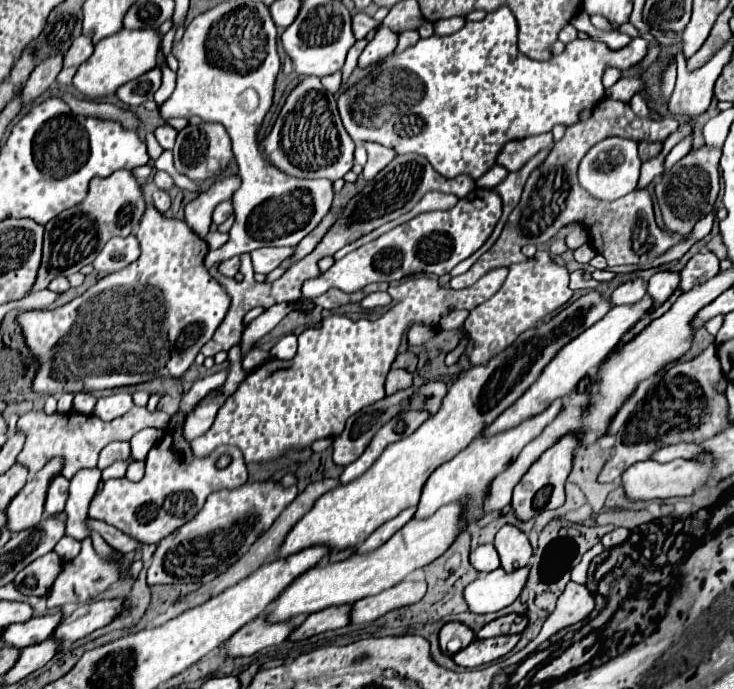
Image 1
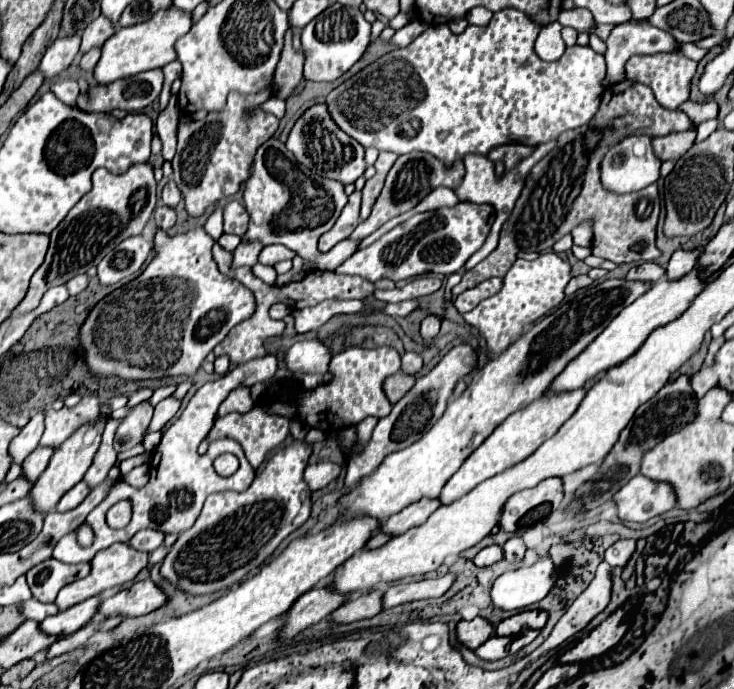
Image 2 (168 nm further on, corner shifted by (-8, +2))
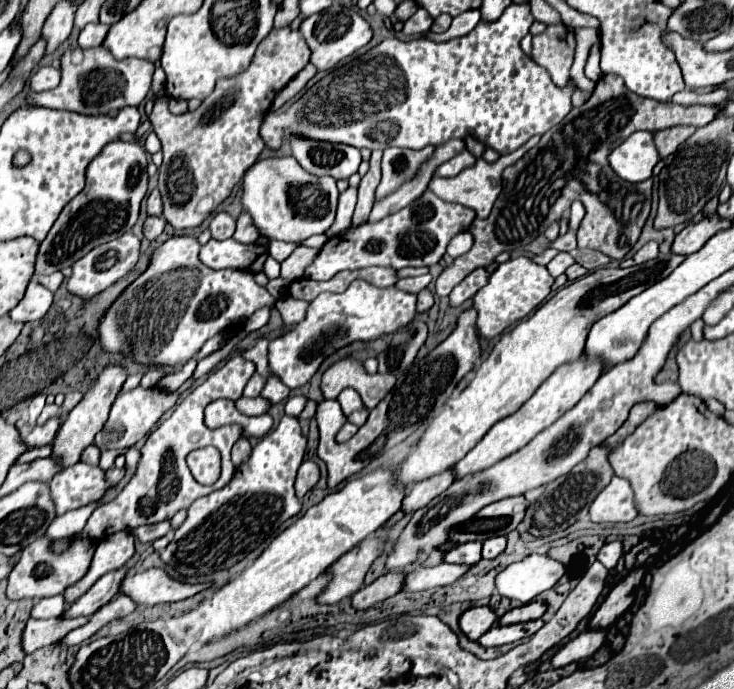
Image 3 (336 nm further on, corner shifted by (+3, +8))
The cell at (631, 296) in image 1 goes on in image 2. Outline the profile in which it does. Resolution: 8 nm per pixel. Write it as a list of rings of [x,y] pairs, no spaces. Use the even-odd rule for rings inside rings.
[[[644,262],[640,266],[634,266],[628,272],[628,280],[644,280],[644,282],[658,282],[662,280],[666,274],[666,270],[662,266],[658,266],[656,262]]]

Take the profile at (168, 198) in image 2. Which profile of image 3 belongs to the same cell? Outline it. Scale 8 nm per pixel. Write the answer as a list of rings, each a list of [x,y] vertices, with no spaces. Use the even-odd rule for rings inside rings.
[[[157,188],[147,198],[147,214],[151,214],[151,216],[161,216],[163,214],[163,202],[161,202],[161,194],[159,194]]]

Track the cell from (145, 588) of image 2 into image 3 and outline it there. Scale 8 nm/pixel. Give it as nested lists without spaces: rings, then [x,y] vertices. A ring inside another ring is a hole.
[[[151,568],[133,576],[125,576],[119,592],[131,596],[139,608],[147,608],[163,602],[185,600],[199,590],[205,590],[207,586],[209,584],[183,584],[169,578],[161,568]]]

